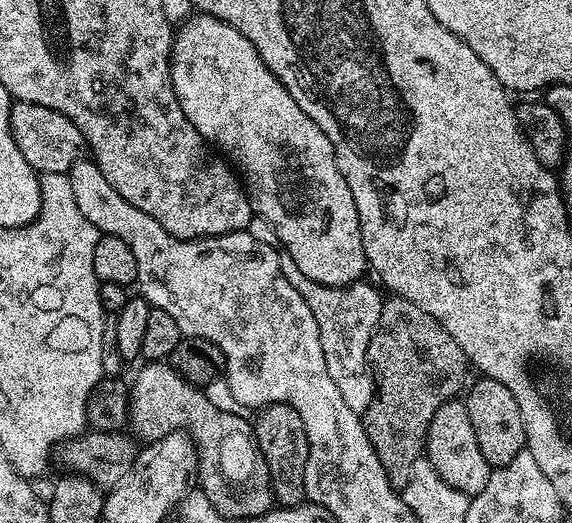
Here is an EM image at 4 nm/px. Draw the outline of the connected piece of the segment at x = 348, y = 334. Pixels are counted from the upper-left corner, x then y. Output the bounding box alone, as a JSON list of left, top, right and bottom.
[280,254,385,414]

